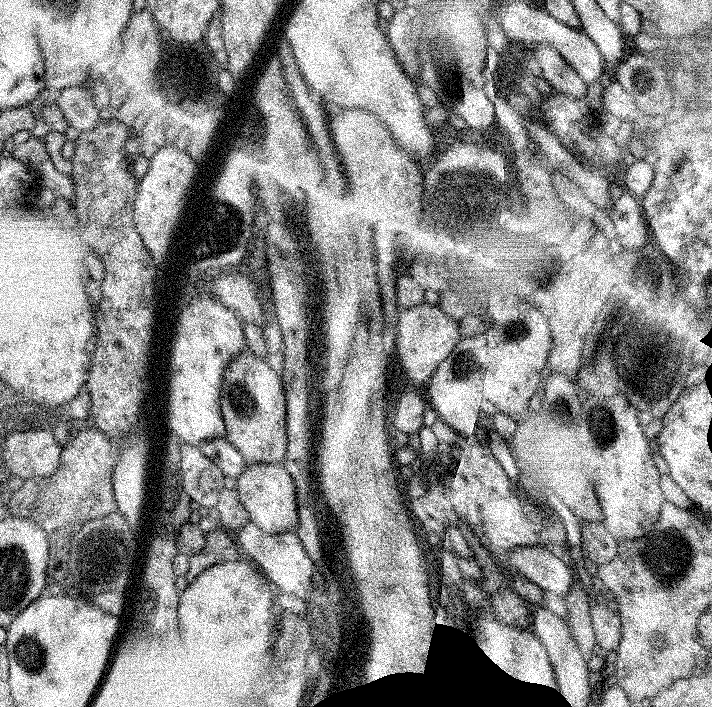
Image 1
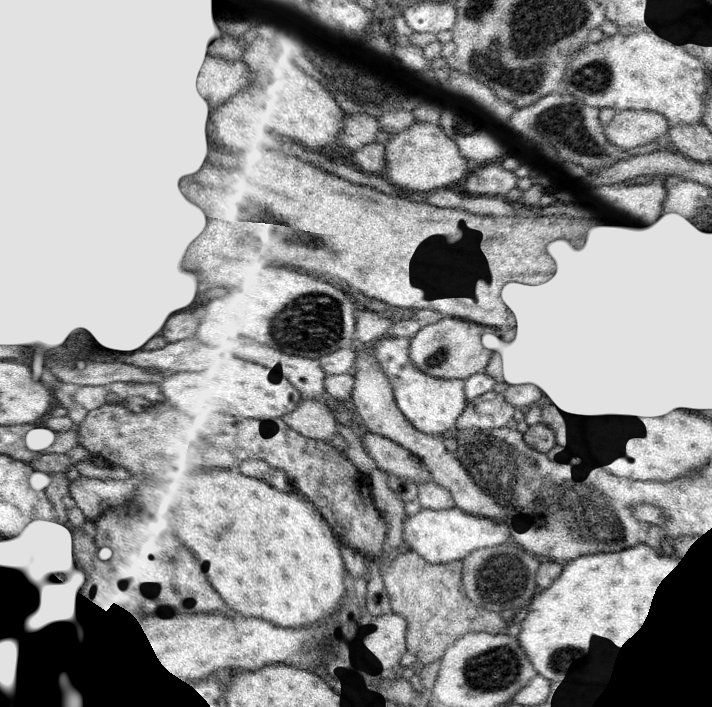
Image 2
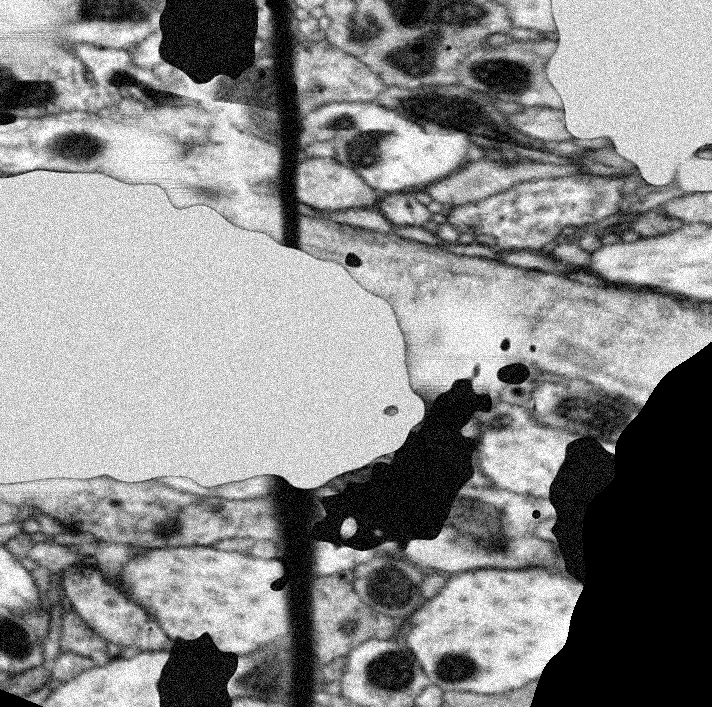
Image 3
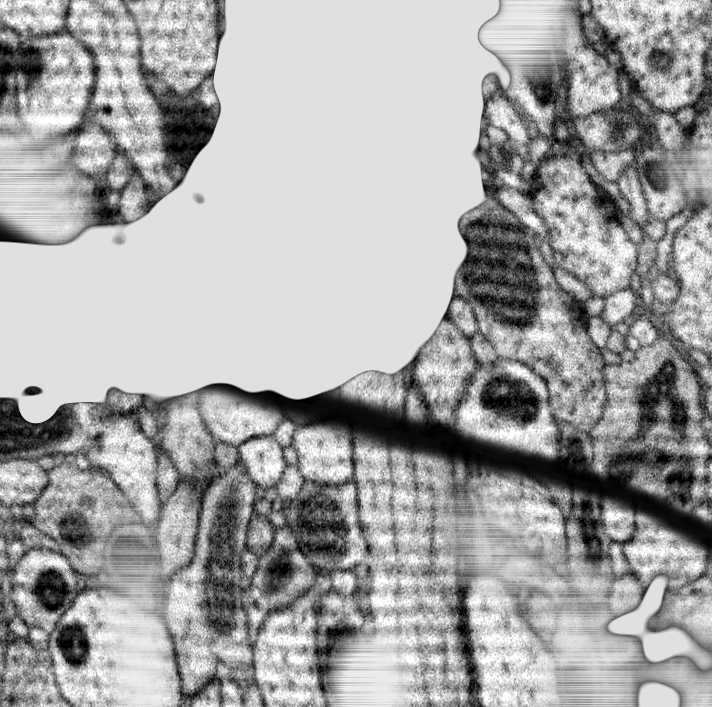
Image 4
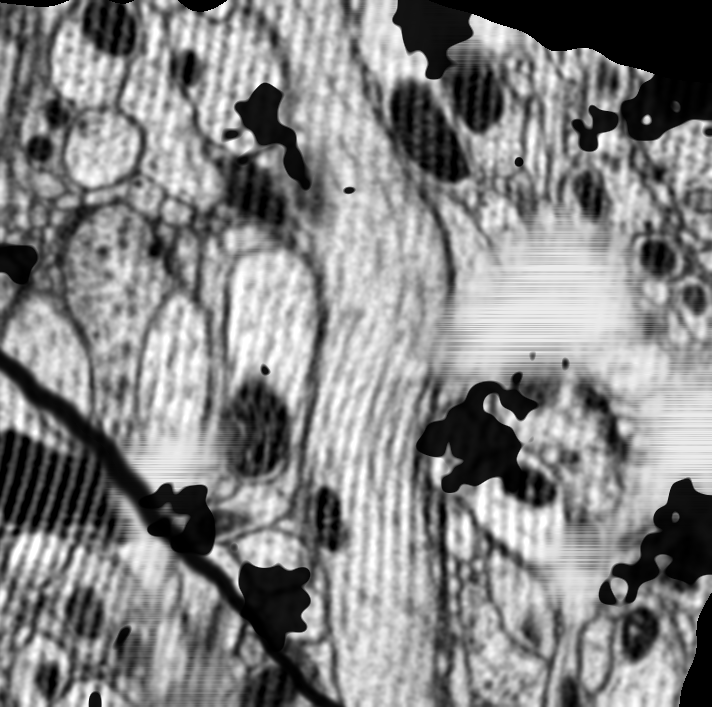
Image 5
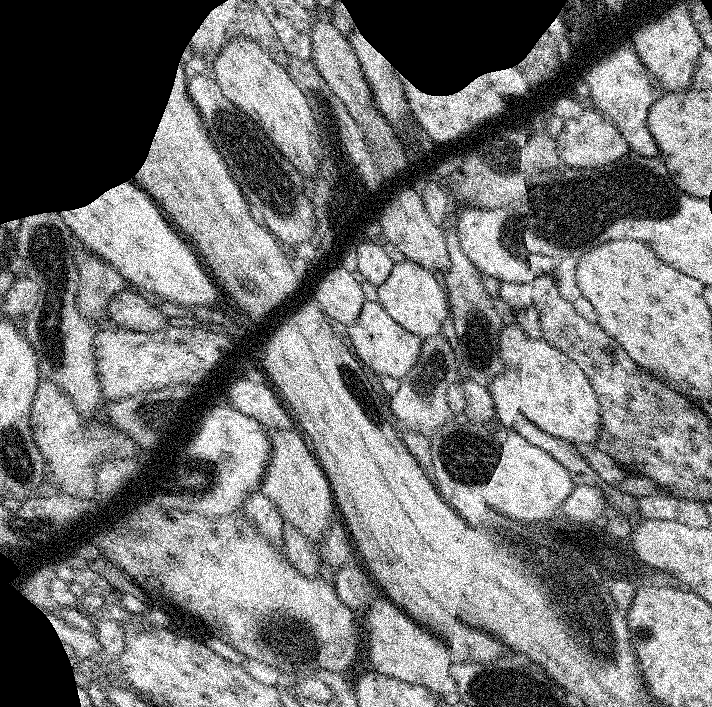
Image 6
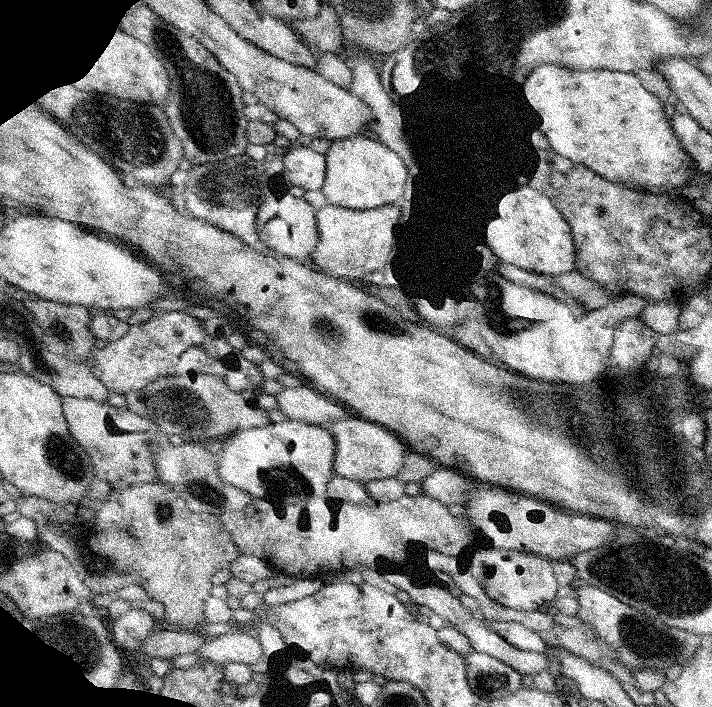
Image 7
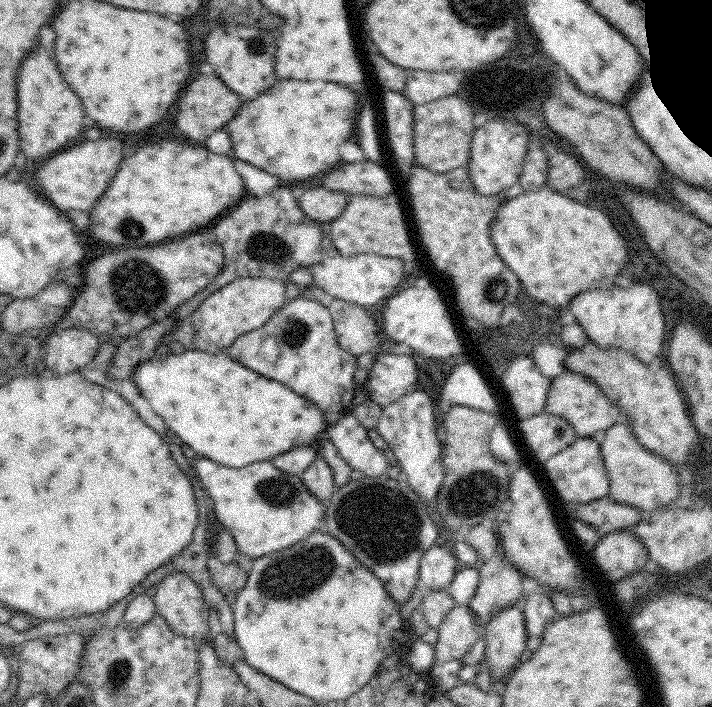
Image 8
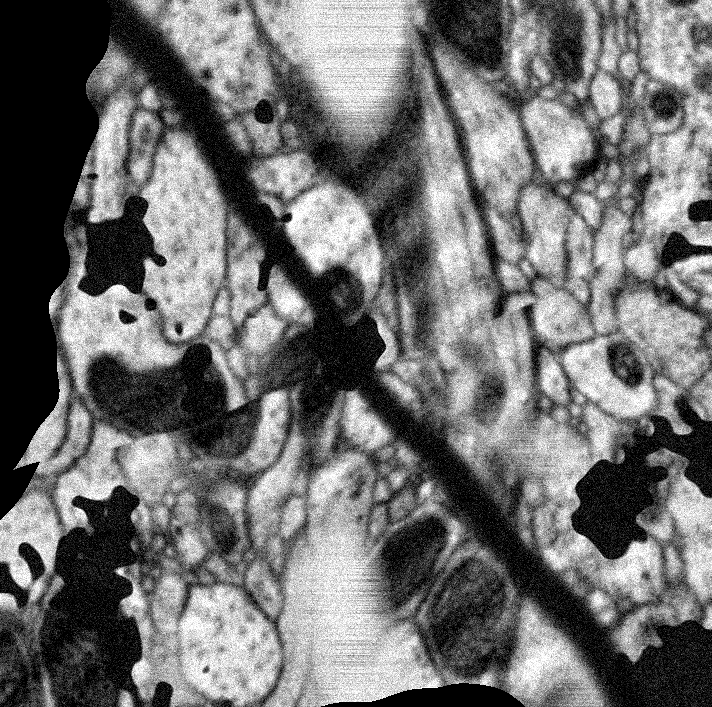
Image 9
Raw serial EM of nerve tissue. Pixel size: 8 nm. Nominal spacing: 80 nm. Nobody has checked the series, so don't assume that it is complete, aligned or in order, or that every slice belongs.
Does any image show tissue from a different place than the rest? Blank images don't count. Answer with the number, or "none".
8

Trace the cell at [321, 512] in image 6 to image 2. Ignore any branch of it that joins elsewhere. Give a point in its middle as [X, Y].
[424, 159]

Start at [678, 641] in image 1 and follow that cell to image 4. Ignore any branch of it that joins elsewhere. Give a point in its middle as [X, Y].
[698, 626]

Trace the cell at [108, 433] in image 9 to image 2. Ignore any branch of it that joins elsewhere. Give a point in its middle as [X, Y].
[386, 643]

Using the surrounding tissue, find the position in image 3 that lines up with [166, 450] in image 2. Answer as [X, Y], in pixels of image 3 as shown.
[126, 513]

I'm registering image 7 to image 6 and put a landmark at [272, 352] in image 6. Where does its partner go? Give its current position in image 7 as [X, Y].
[283, 344]

